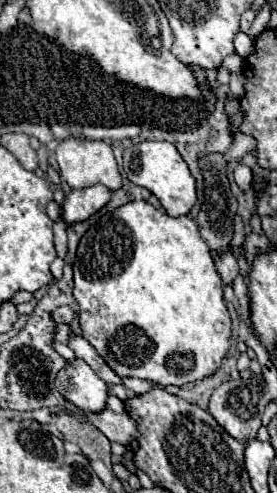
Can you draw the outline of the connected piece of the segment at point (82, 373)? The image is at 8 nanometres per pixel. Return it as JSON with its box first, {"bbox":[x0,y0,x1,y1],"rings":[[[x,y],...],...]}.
{"bbox":[56,361,110,413],"rings":[[[70,361],[66,369],[58,371],[56,381],[64,399],[74,403],[78,409],[90,413],[100,413],[106,409],[110,385],[104,383],[86,361]]]}

